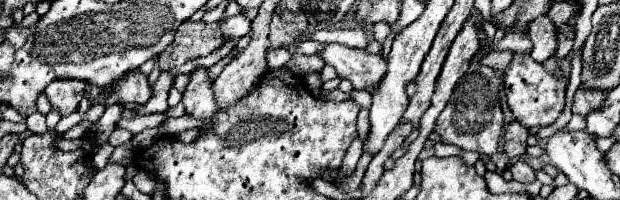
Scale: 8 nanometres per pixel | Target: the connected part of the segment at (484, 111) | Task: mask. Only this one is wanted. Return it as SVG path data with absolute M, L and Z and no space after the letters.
M479 56L473 58L467 74L457 82L453 98L437 118L435 132L445 144L455 144L463 150L475 150L483 156L493 156L499 150L499 138L505 128L505 118L499 100L501 76L489 66L483 66Z

